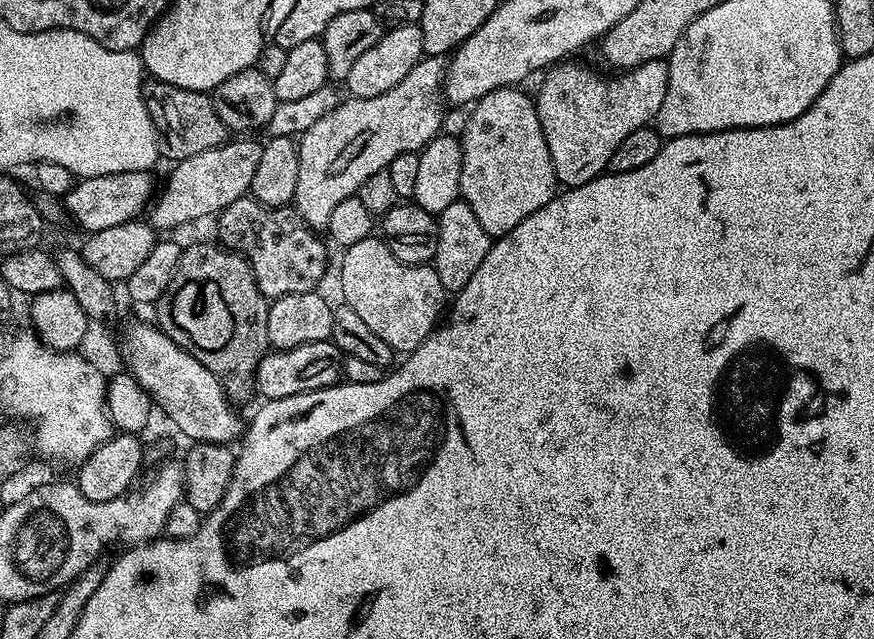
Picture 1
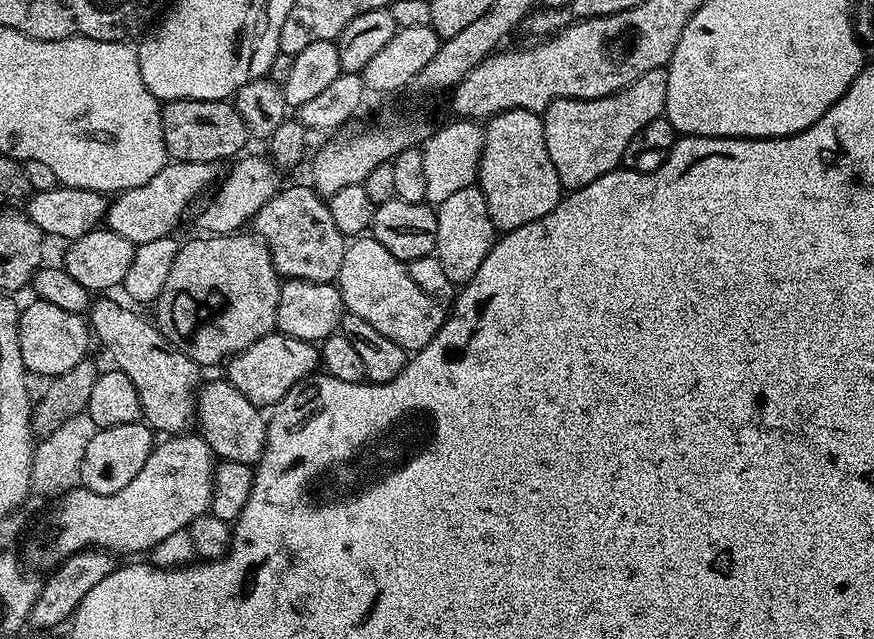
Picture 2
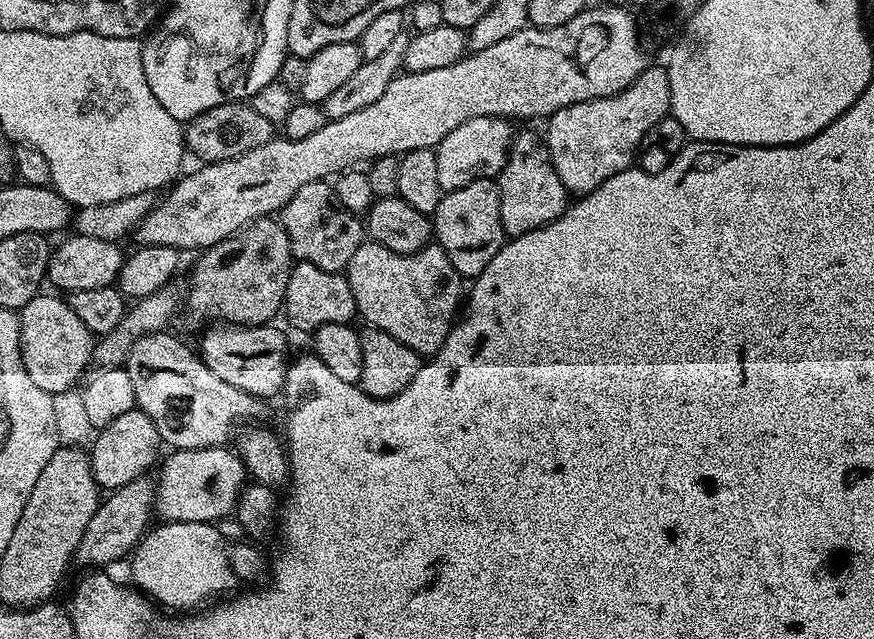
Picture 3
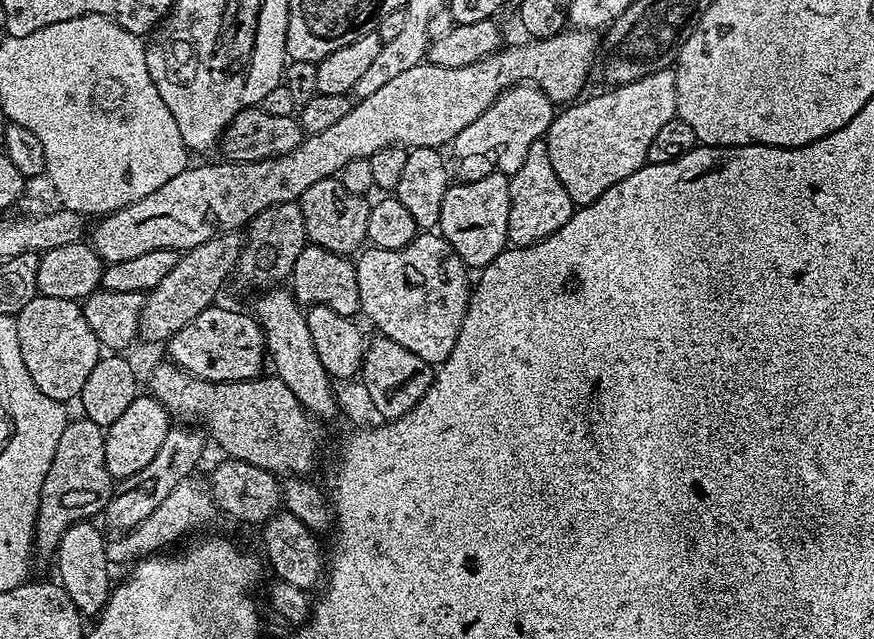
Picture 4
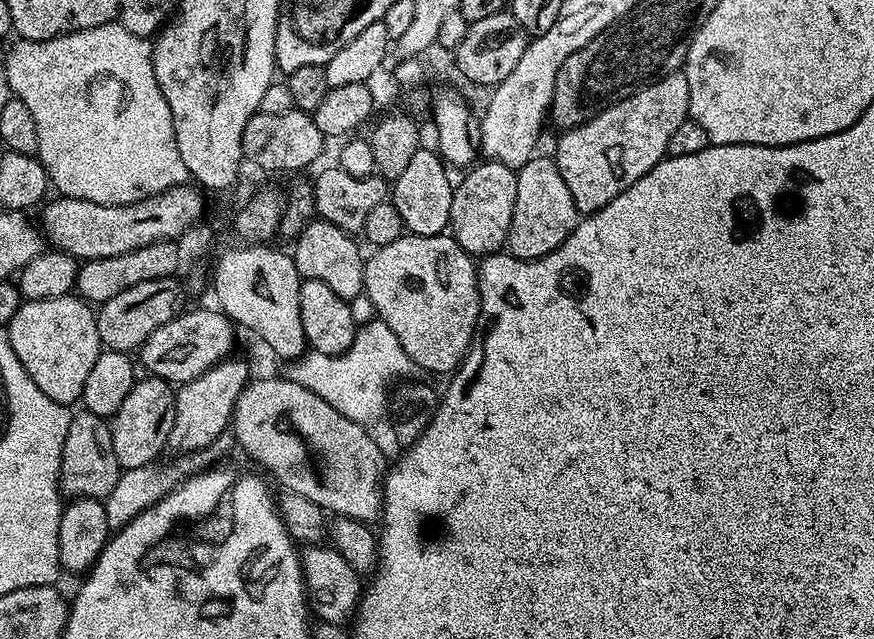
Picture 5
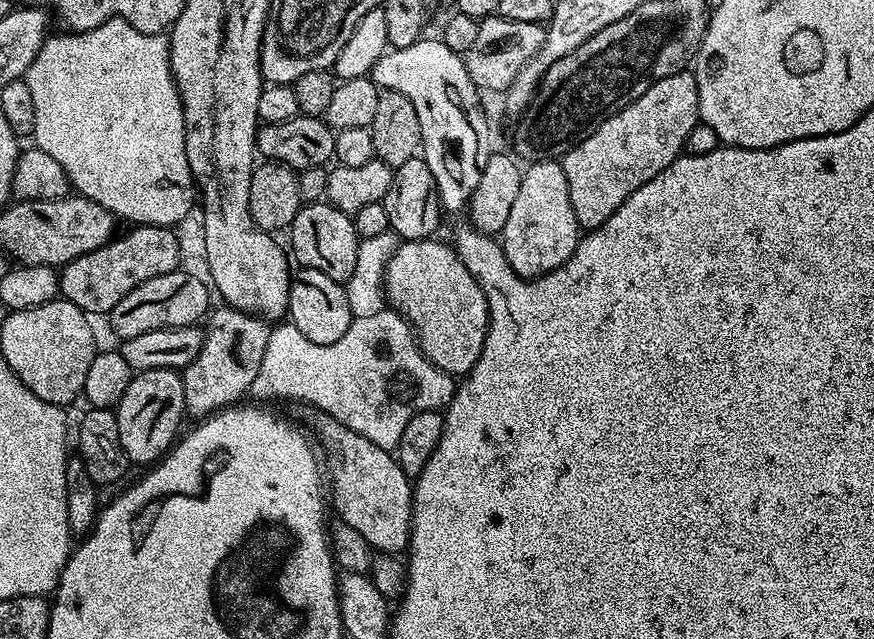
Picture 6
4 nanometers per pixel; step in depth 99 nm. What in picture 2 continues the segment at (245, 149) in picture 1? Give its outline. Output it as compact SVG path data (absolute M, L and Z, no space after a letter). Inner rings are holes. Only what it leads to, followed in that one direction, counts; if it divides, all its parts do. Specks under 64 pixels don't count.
M169 161L149 182L117 193L109 203L105 225L134 245L171 235L177 231L175 228L190 204L206 188L211 189L219 181L218 169L217 163Z

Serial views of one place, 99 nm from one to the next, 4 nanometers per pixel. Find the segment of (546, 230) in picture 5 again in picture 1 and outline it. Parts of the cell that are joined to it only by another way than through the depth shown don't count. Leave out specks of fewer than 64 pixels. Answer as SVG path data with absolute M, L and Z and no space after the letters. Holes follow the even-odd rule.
M519 87L499 88L486 94L471 105L468 121L464 124L464 136L459 137L462 146L462 178L460 199L466 201L470 210L482 222L482 230L493 238L506 235L522 218L530 218L534 210L542 210L546 202L557 195L558 185L554 166L550 162L550 150L542 134L542 122L538 122L536 102L531 95L520 92Z

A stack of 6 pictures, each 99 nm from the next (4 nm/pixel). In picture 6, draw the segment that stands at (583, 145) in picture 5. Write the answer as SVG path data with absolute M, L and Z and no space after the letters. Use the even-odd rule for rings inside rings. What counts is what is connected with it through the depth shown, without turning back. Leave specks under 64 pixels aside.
M685 70L654 82L646 94L634 98L634 102L612 116L607 116L588 137L574 144L562 157L562 163L566 186L570 186L570 206L574 206L574 218L578 218L581 229L591 230L602 226L606 218L610 218L610 214L614 214L614 210L618 210L618 206L622 206L622 202L626 202L634 190L638 190L638 186L662 174L662 170L666 170L666 166L670 166L684 152L686 134L694 130L699 120L696 78L691 71Z

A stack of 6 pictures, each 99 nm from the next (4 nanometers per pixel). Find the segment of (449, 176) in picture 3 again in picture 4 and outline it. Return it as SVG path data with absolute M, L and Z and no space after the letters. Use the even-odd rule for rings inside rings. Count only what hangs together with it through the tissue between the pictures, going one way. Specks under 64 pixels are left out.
M529 83L507 88L482 118L474 118L474 122L452 140L450 151L456 155L455 175L457 172L460 180L486 178L486 174L497 171L504 160L502 171L511 178L522 167L522 162L526 162L530 146L547 133L553 115L554 101L541 88Z

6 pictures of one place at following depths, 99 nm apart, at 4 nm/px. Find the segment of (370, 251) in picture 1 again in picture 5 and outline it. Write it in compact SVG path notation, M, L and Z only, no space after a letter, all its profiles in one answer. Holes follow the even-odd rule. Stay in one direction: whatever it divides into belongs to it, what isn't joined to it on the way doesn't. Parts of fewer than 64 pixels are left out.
M405 234L398 237L394 242L390 242L390 246L382 246L375 249L365 259L364 262L364 291L363 295L370 298L370 302L374 306L376 316L382 322L386 322L386 326L390 326L390 330L394 330L394 334L398 337L398 342L402 342L402 350L406 350L406 354L412 359L413 365L417 369L425 368L428 372L445 372L451 374L460 367L460 363L464 360L464 355L468 352L468 348L472 344L472 335L480 322L480 286L478 283L478 268L474 263L473 257L469 256L466 250L462 250L462 246L458 246L458 242L451 234L441 234L438 236L414 236Z

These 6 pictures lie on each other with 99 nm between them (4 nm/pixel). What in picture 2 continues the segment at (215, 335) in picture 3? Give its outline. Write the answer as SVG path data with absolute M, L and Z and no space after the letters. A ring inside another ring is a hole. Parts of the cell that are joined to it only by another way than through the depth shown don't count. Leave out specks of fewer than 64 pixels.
M273 330L269 336L258 338L246 350L227 361L226 379L250 403L257 406L274 406L293 386L308 379L320 364L320 349L315 343L284 336Z

